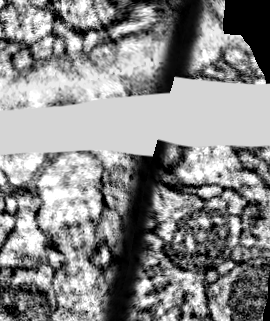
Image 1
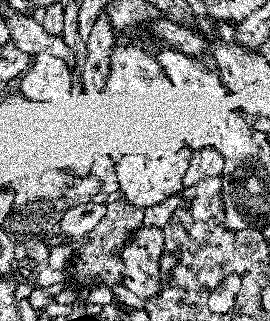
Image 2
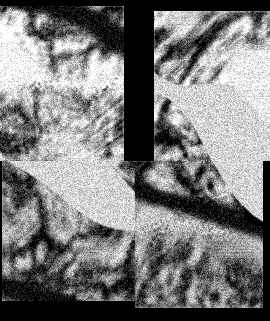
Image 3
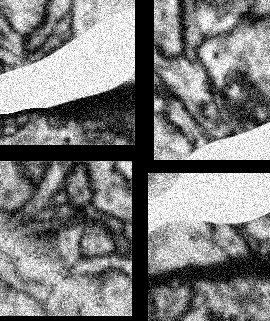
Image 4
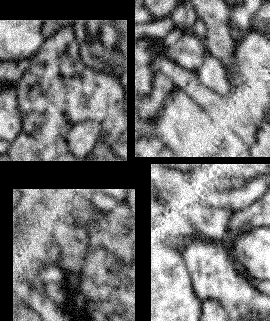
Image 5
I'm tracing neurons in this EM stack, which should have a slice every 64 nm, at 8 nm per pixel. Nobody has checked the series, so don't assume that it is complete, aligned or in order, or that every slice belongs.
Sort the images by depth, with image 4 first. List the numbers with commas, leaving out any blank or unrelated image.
4, 2, 5, 1, 3

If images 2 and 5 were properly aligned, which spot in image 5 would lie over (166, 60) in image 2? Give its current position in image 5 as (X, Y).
(189, 250)

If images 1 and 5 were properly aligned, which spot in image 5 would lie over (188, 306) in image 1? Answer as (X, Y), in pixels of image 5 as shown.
(101, 124)

